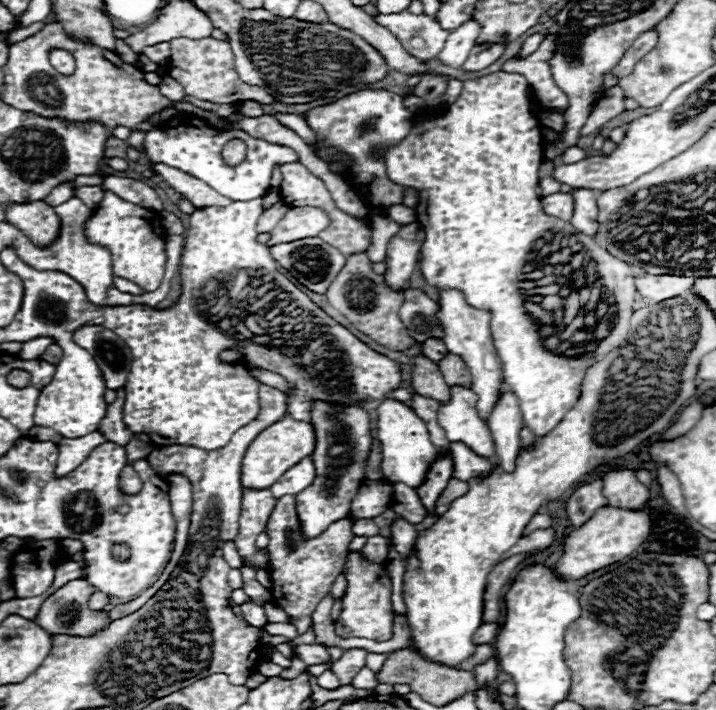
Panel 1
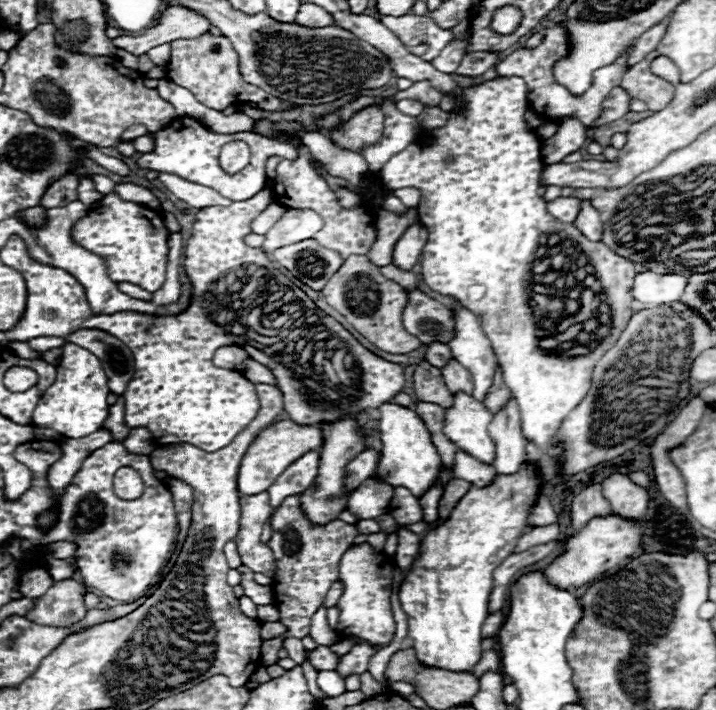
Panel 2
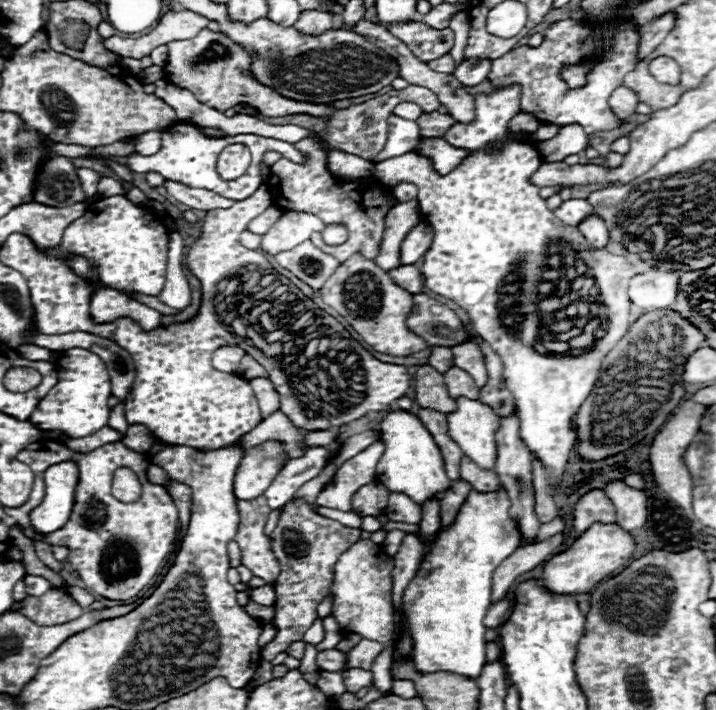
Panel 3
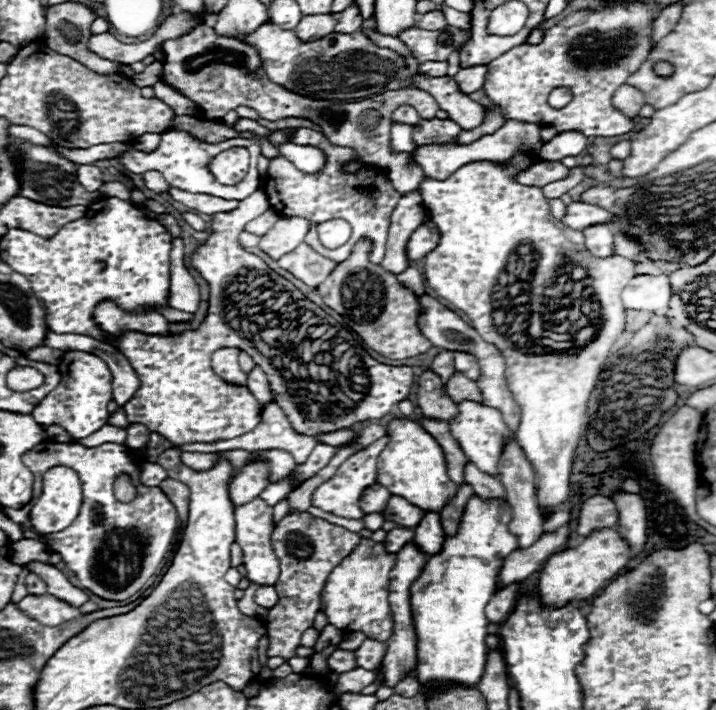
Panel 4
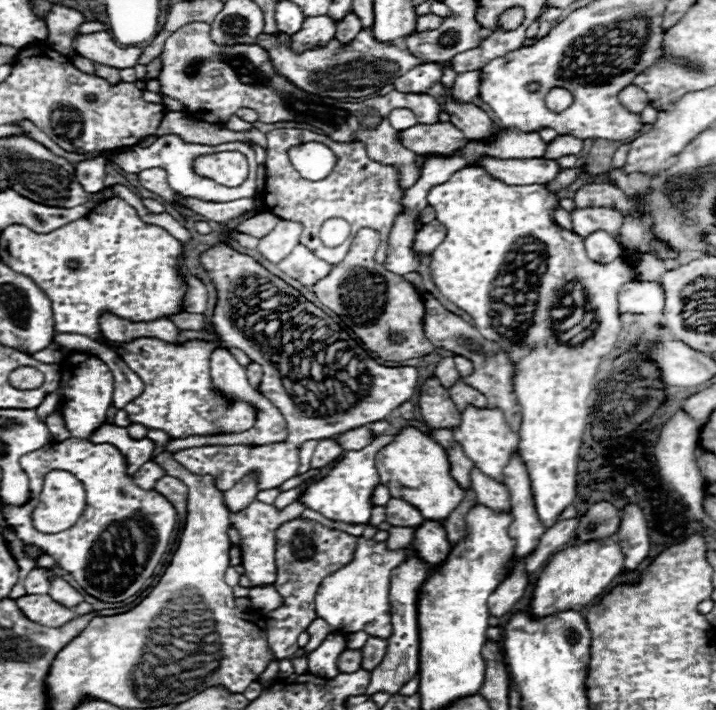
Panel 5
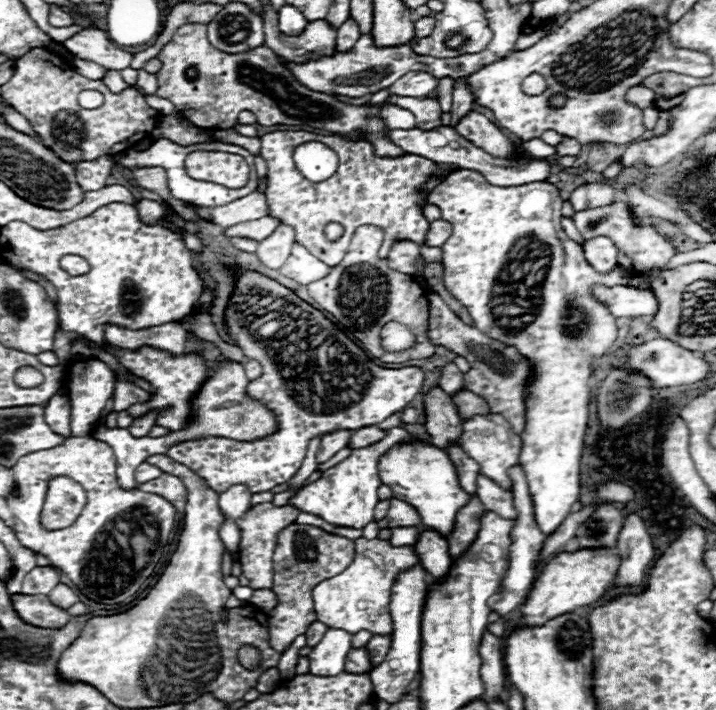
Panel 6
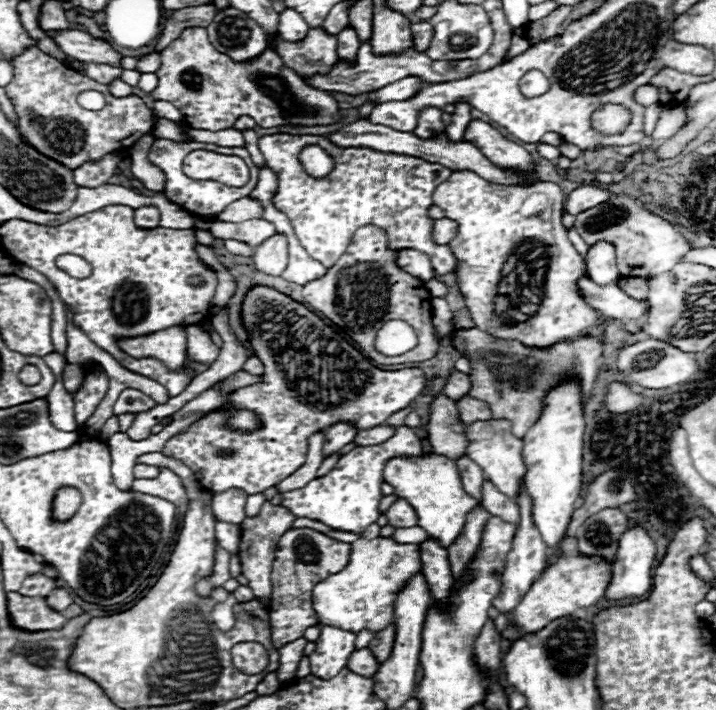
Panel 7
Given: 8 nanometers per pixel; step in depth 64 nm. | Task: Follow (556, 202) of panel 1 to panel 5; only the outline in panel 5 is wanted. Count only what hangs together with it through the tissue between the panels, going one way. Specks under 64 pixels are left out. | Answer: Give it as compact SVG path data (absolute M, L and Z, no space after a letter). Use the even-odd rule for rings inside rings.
M576 208L570 216L574 232L582 238L586 238L586 234L592 234L592 230L606 230L618 238L624 224L624 216L618 208Z

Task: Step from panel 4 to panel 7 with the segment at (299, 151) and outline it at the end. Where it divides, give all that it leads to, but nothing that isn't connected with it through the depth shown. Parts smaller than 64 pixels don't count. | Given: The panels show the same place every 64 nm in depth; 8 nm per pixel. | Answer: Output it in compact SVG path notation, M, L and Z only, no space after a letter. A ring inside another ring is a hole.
M316 145L306 146L300 153L300 161L306 172L314 178L324 178L334 168L332 158Z

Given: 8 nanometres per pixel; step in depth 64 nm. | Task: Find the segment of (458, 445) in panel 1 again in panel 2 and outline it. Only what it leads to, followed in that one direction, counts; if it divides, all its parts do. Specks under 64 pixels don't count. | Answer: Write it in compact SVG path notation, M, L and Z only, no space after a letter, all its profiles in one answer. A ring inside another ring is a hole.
M458 450L456 454L456 468L454 468L454 478L466 480L478 488L490 486L496 478L496 470L494 466L486 466L474 458L470 458L470 454L466 454L464 450Z

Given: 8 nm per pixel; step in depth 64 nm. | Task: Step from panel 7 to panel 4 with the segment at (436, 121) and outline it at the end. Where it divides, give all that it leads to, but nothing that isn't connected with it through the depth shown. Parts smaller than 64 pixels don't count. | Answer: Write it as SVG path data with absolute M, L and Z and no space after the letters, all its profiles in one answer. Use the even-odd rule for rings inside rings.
M198 24L190 34L182 38L174 38L162 44L162 82L174 88L178 94L186 96L204 112L208 120L220 120L226 112L248 106L254 108L260 118L264 120L282 120L282 118L308 118L310 122L318 124L326 138L336 146L356 148L358 154L374 166L390 168L390 178L394 189L401 195L418 188L423 178L423 171L415 161L413 153L392 152L390 147L392 120L390 114L398 106L412 106L416 108L422 120L436 118L438 102L420 88L404 88L404 90L388 90L374 98L366 98L354 104L338 104L332 100L316 100L306 98L302 94L294 94L284 86L278 86L266 78L260 54L254 46L232 40L220 38L216 32L206 26Z

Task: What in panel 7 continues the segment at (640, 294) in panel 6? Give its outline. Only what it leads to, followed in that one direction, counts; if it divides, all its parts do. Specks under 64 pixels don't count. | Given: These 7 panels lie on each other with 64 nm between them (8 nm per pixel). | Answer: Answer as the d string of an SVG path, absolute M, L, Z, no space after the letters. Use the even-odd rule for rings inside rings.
M590 278L578 280L582 298L594 306L594 310L602 312L606 318L618 318L618 320L638 320L648 312L648 306L644 302L636 302L628 298L618 286L596 286Z

